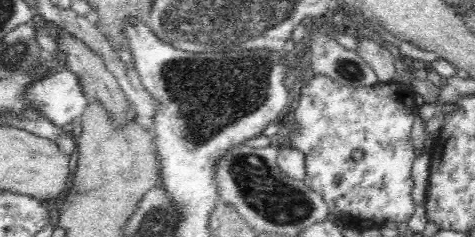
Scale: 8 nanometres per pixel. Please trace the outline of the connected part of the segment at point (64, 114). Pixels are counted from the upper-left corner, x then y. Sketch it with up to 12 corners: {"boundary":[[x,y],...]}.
{"boundary":[[67,69],[34,81],[27,109],[57,127],[80,119],[89,102]]}

